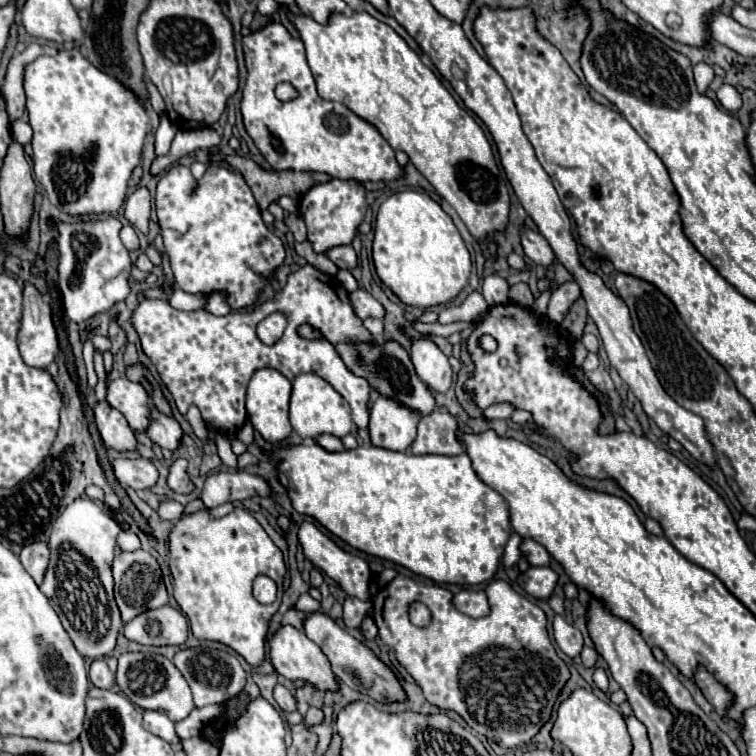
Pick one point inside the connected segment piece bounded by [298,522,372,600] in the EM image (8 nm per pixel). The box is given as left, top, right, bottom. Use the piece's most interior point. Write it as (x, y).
(353, 575)

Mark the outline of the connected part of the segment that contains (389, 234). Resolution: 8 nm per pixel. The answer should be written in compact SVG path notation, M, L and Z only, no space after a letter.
M404 190L384 200L374 226L372 258L380 280L404 302L430 308L452 302L470 278L470 252L452 218L424 192Z

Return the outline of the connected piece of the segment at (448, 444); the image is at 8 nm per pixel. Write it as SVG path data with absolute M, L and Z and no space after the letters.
M434 410L428 416L420 418L418 436L410 448L412 454L444 454L456 456L464 452L460 440L458 420L448 410Z

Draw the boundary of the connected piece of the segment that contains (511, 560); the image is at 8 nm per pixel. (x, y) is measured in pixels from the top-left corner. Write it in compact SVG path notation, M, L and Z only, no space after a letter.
M514 534L510 540L508 540L508 544L506 544L506 550L504 550L504 568L510 568L510 566L514 566L518 560L520 560L520 542L522 542L522 538L518 536L518 534Z

